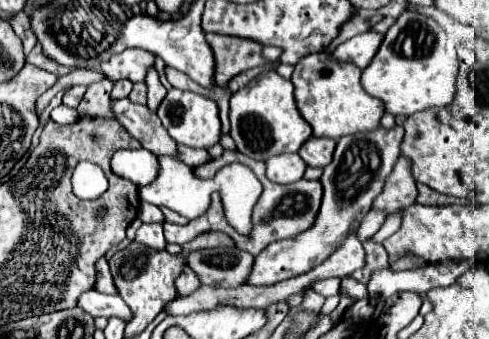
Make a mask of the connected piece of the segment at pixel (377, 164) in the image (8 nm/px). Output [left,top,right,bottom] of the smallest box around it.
[245,128,403,286]

